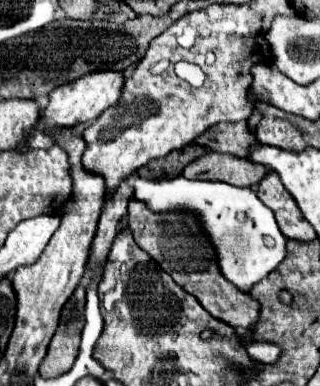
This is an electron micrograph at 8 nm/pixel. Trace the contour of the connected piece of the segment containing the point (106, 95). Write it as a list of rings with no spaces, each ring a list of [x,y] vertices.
[[[91,71],[81,79],[55,87],[49,93],[47,109],[43,111],[35,129],[51,129],[51,127],[71,127],[71,125],[89,125],[97,119],[107,107],[113,107],[117,99],[121,99],[121,91],[125,87],[125,73],[123,71]]]

